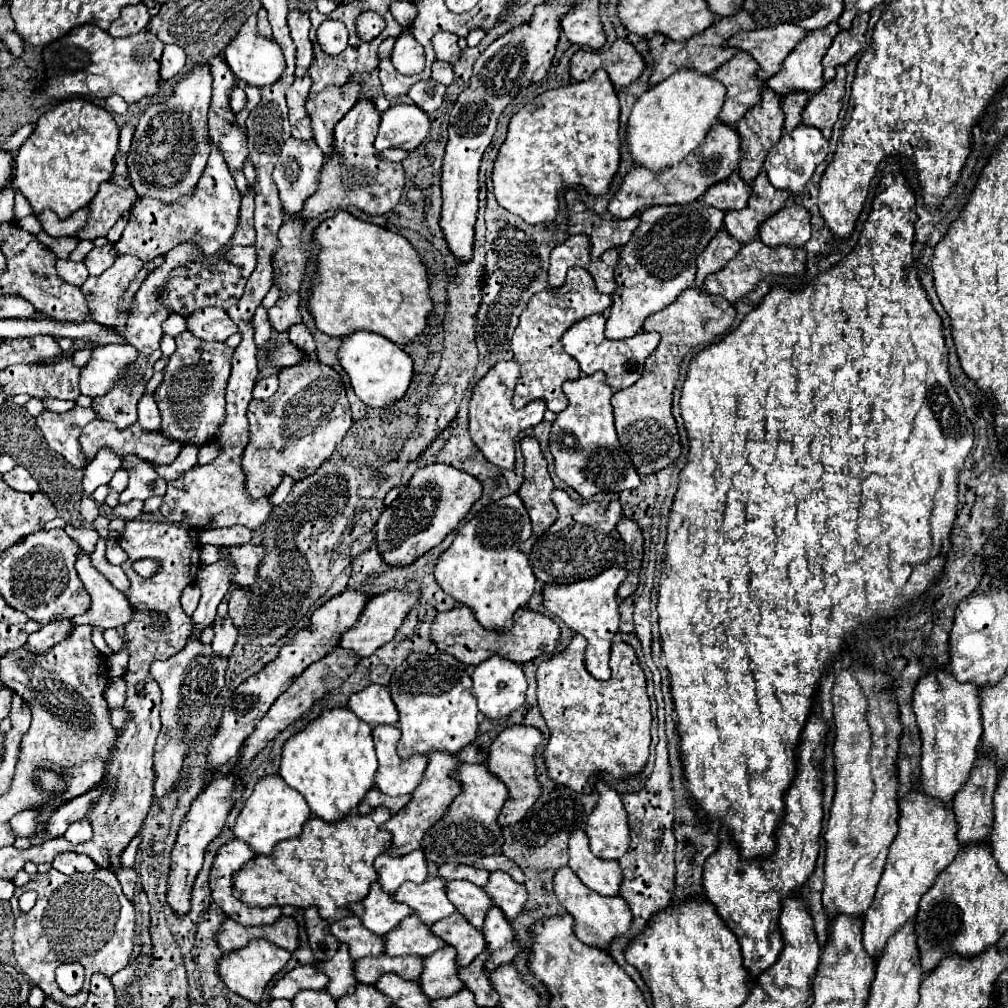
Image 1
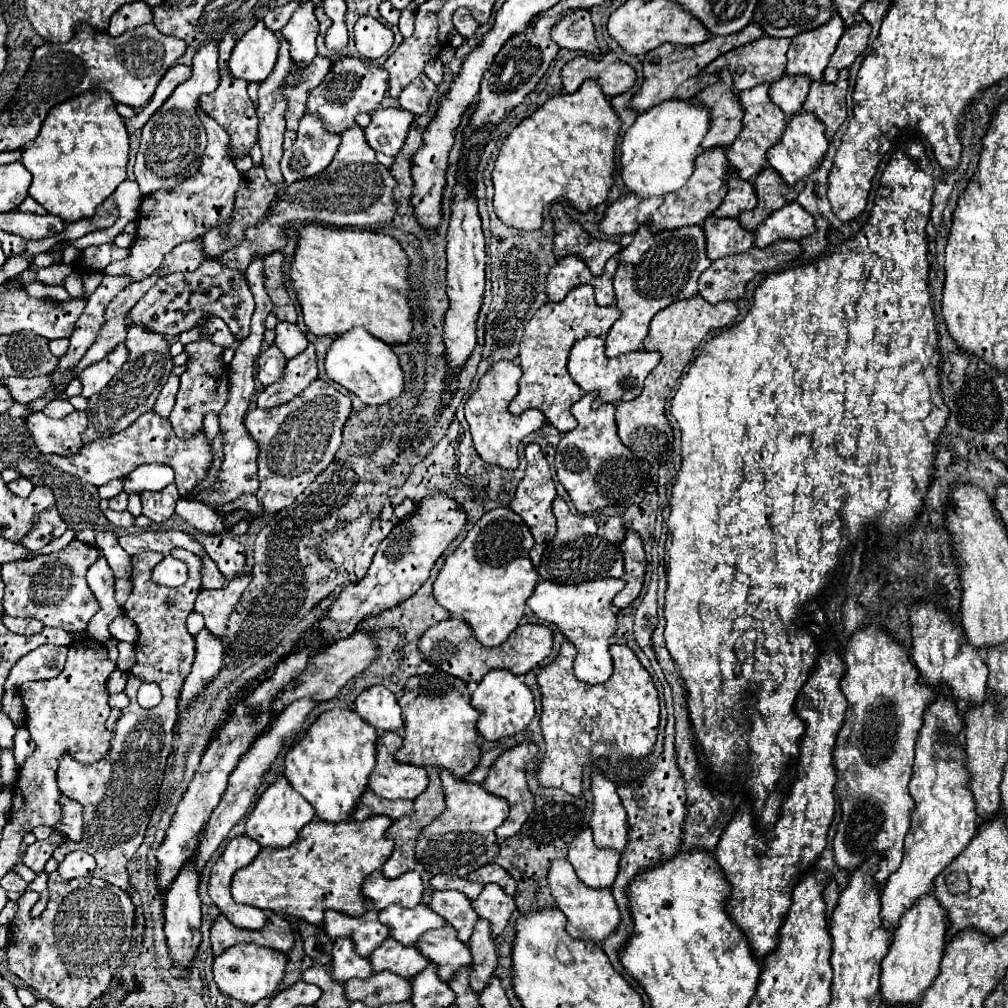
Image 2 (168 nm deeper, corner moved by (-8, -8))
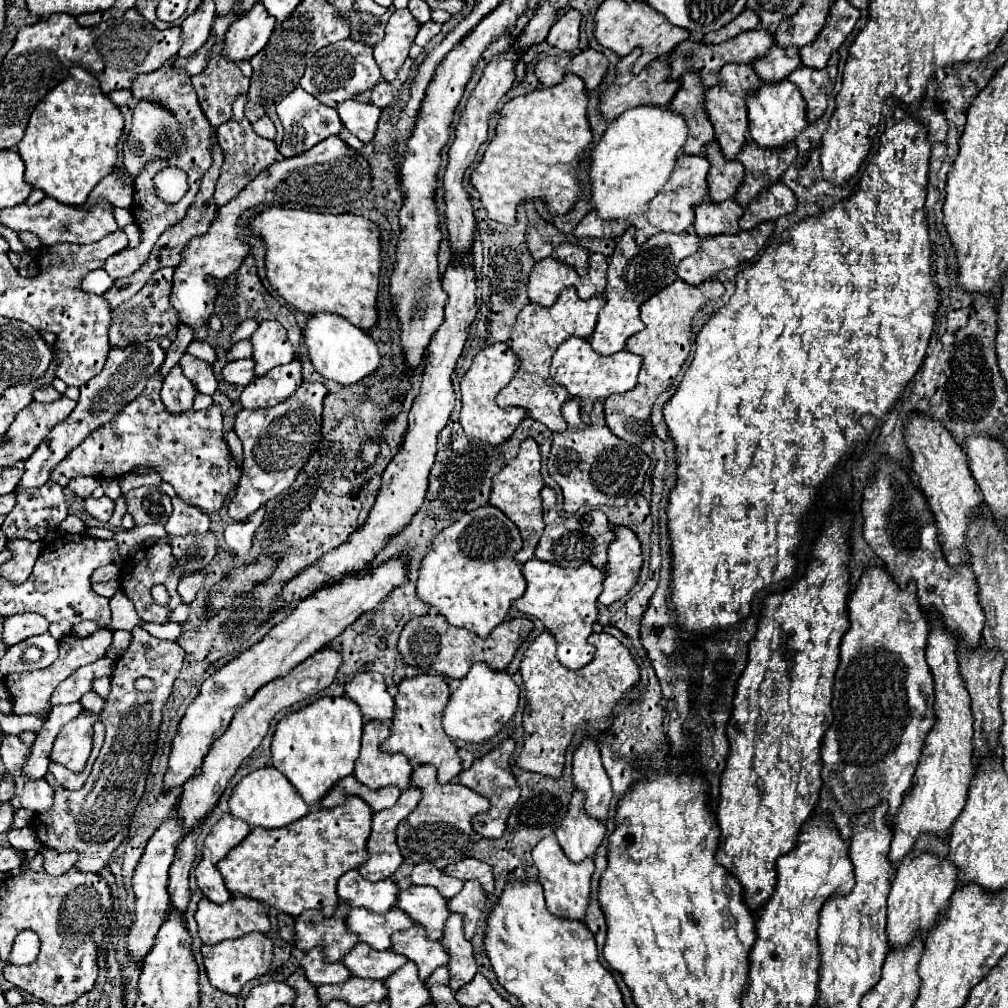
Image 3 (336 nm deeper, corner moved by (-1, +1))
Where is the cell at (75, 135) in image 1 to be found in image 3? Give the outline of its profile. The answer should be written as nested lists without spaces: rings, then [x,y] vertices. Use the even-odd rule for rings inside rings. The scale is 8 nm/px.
[[[79,66],[69,70],[69,76],[59,82],[41,102],[35,106],[23,142],[19,144],[19,154],[25,162],[25,178],[33,188],[43,190],[47,196],[71,204],[81,206],[87,202],[89,192],[99,184],[101,178],[113,172],[115,158],[117,158],[117,142],[123,132],[123,114],[119,108],[101,92],[99,82]]]

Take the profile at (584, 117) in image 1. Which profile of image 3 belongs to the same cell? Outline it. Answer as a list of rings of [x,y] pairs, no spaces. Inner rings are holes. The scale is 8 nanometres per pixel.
[[[567,74],[551,88],[533,90],[509,100],[499,114],[501,118],[495,136],[469,178],[471,186],[479,192],[487,216],[511,226],[515,224],[519,202],[525,200],[545,202],[553,216],[567,214],[581,192],[577,180],[579,158],[593,140],[587,122],[587,94],[583,80],[575,74]]]

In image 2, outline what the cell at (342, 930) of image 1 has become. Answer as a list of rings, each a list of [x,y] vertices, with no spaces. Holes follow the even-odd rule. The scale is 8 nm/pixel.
[[[336,939],[332,957],[332,977],[340,983],[352,977],[366,979],[372,975],[372,963],[368,963],[368,957],[356,955],[352,939]]]

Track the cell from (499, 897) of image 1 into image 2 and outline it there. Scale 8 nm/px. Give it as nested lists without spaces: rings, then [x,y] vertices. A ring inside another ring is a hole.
[[[494,883],[484,885],[484,891],[472,901],[472,905],[482,919],[488,919],[492,923],[492,935],[496,937],[504,933],[508,919],[516,909],[514,897],[508,897],[508,893],[502,887],[496,887]]]

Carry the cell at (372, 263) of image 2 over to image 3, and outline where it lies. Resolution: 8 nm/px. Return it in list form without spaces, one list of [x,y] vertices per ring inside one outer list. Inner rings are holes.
[[[269,206],[261,214],[249,218],[247,222],[253,236],[259,236],[265,246],[265,270],[267,280],[275,288],[275,292],[299,312],[317,314],[331,312],[347,318],[357,328],[371,328],[377,322],[377,280],[381,268],[381,244],[379,244],[379,228],[357,214],[321,214],[311,210],[295,210]]]

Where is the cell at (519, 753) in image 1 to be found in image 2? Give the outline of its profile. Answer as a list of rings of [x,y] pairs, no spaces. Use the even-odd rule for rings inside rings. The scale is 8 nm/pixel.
[[[528,741],[516,745],[516,747],[508,749],[508,751],[504,751],[504,753],[492,763],[492,767],[490,767],[490,771],[488,771],[488,775],[486,775],[484,783],[482,783],[486,791],[490,791],[490,793],[494,793],[494,795],[498,795],[498,797],[504,797],[504,799],[508,801],[508,805],[510,805],[510,815],[508,815],[508,819],[496,829],[496,835],[498,835],[500,839],[512,837],[516,831],[520,831],[520,827],[526,823],[526,819],[528,819],[530,813],[534,811],[534,797],[532,797],[532,793],[530,793],[530,789],[528,789],[528,781],[526,781],[526,765],[528,765],[536,755],[538,755],[538,745],[536,745],[536,743],[528,743]]]

